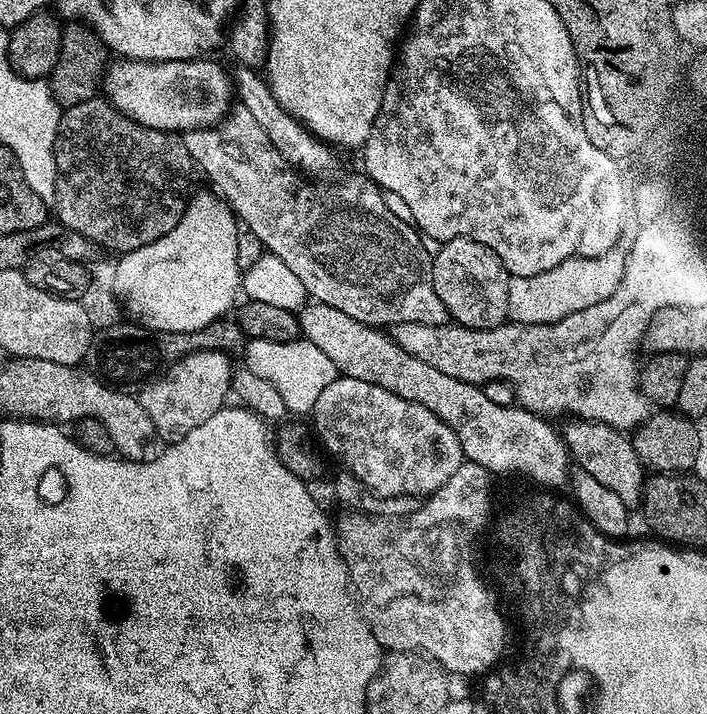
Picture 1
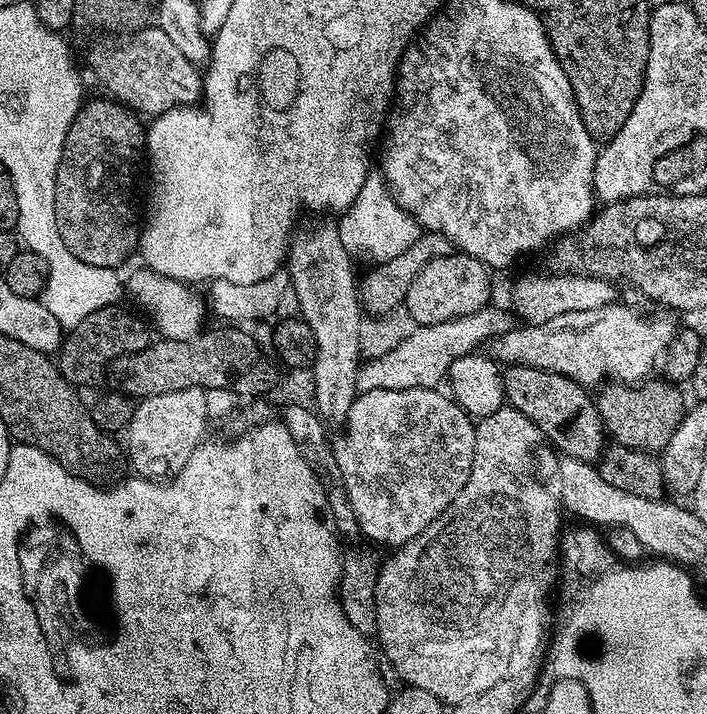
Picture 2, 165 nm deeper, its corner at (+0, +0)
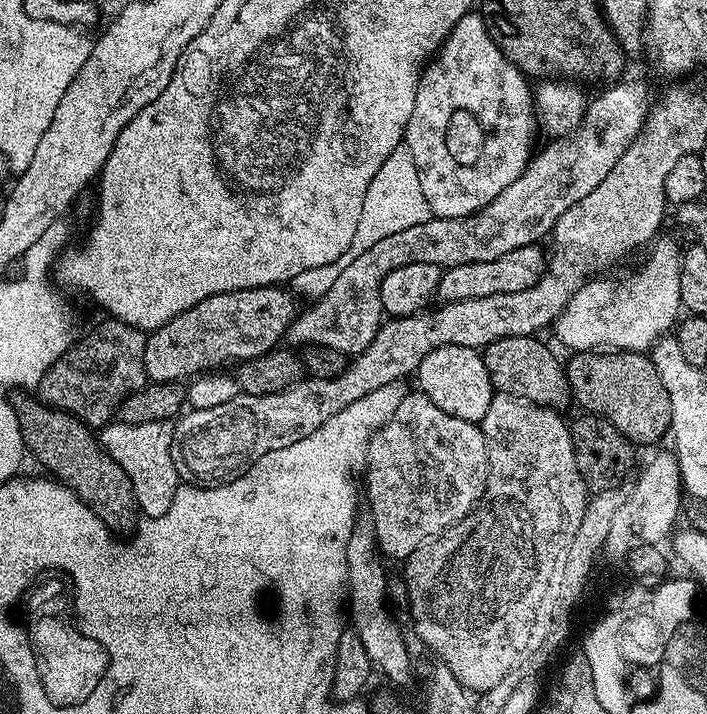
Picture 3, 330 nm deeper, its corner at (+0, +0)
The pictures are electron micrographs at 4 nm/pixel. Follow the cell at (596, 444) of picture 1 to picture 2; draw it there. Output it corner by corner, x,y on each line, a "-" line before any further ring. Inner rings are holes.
521,364
505,367
502,373
507,403
526,414
538,426
541,437
557,448
557,453
589,462
599,461
606,447
606,433
595,399
585,385
550,370

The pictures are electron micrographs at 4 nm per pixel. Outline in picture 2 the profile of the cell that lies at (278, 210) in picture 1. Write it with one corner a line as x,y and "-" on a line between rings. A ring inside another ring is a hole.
157,26
140,28
125,44
113,48
96,48
88,56
88,64
108,87
111,97
137,113
149,112
155,118
177,106
192,106
202,96
202,72
174,46
169,35

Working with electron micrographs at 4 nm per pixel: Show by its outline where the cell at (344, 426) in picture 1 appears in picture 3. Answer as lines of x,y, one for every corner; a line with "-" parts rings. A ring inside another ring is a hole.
409,391
388,422
373,432
367,472
366,508
377,528
379,551
403,562
411,552
469,516
484,497
488,477
484,431
479,423
446,414
421,391

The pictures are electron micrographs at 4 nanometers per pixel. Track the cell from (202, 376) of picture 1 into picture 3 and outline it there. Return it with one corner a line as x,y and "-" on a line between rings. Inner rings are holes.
166,420
141,424
109,422
98,432
101,448
114,458
114,462
118,462
122,470
126,470
136,495
136,507
148,518
166,514
166,510
170,510
170,502
174,502
177,488
182,484
172,451
172,429
173,425

